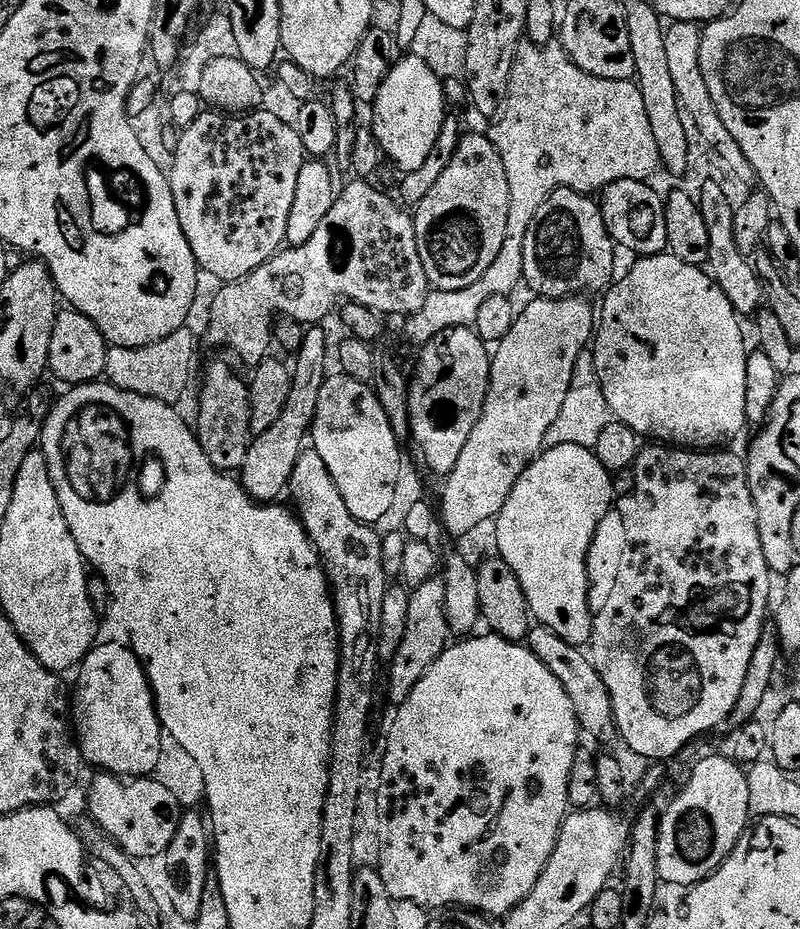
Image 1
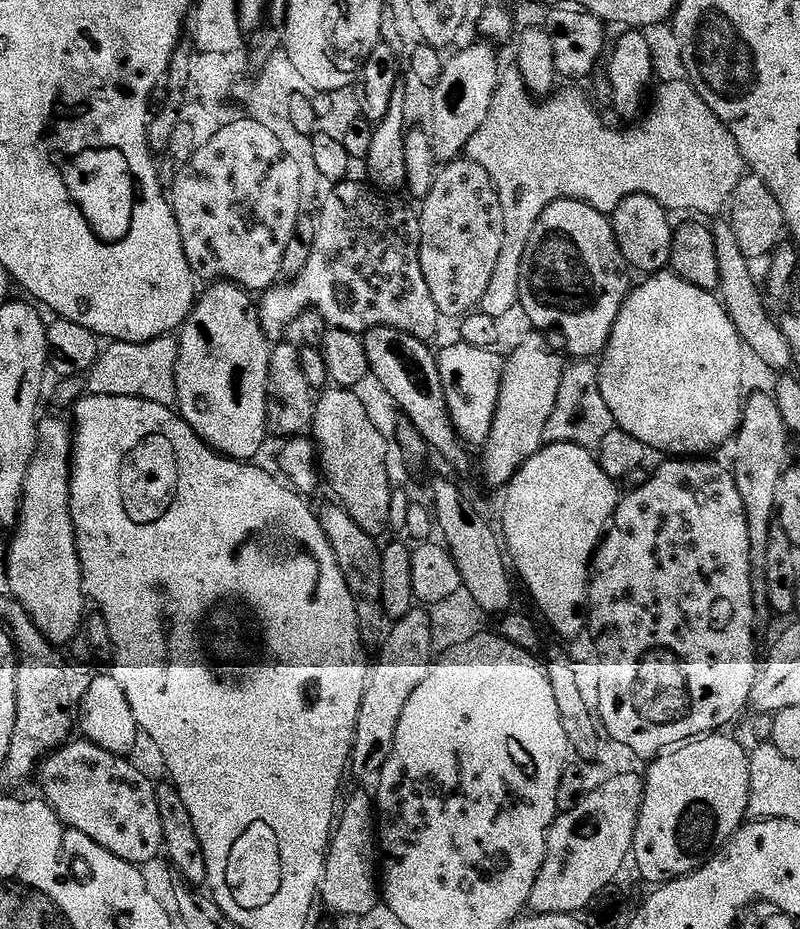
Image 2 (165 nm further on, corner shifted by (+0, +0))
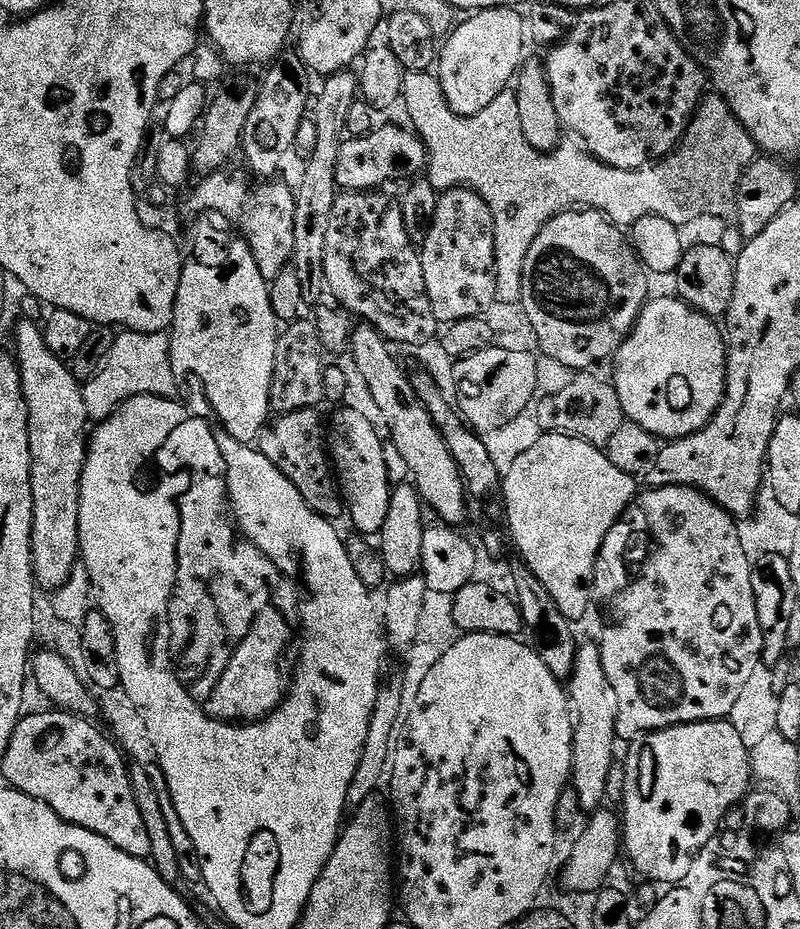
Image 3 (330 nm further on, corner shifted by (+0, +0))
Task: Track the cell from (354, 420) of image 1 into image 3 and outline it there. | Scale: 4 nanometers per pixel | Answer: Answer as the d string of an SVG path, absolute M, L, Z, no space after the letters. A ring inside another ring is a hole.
M340 406L330 416L330 431L327 433L328 446L332 458L332 467L340 481L340 491L344 494L347 515L352 515L355 531L365 538L375 537L386 526L386 513L390 510L390 498L394 487L386 474L386 458L384 457L385 441L376 432L376 425L368 421L357 407Z

